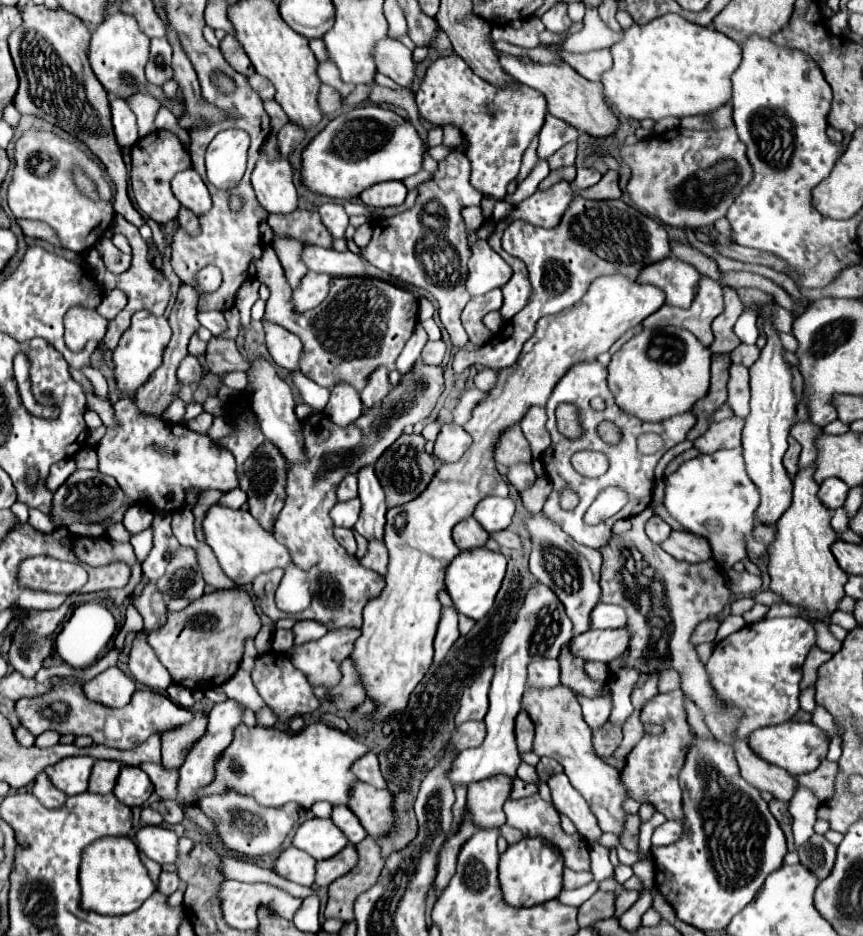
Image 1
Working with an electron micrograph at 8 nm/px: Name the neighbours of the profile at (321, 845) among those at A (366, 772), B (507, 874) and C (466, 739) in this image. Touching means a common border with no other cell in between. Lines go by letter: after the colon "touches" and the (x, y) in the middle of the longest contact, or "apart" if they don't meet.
A: apart
B: apart
C: apart

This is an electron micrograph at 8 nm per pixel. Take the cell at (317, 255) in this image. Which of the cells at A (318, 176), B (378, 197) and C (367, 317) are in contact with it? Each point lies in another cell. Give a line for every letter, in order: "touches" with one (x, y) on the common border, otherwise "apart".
A: apart
B: apart
C: touches (349, 276)

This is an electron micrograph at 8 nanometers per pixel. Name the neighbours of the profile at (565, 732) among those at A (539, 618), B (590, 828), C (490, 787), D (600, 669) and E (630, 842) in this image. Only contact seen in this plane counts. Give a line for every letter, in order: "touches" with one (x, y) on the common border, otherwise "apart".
A: touches (521, 697)
B: touches (585, 801)
C: apart
D: apart
E: touches (623, 825)

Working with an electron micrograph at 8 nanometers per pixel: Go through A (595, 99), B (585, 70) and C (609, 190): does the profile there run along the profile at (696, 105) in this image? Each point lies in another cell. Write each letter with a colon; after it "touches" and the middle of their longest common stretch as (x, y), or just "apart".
A: touches (608, 102)
B: touches (612, 64)
C: apart

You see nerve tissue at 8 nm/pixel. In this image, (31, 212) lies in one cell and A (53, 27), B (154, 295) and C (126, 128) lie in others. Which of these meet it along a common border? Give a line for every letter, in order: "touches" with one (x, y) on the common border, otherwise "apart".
A: touches (113, 191)
B: touches (87, 250)
C: apart

